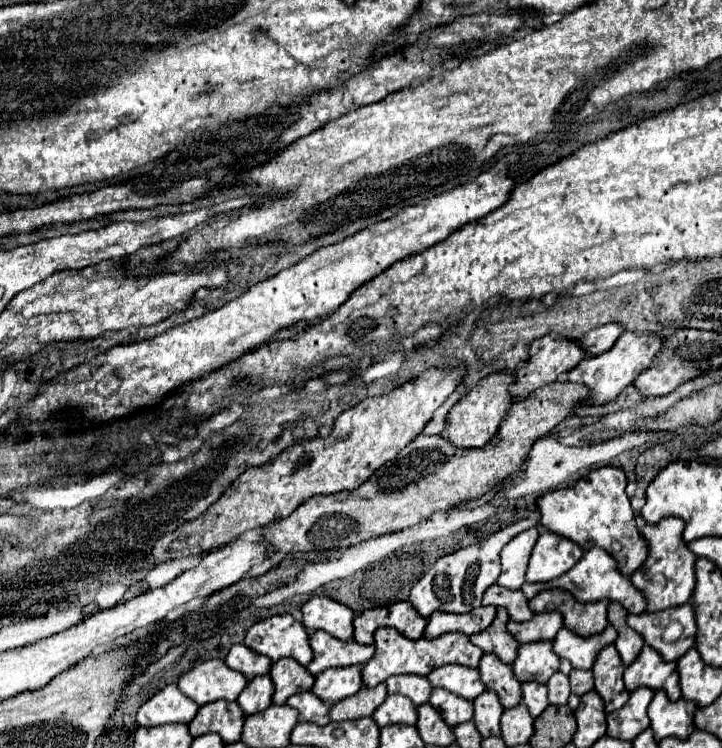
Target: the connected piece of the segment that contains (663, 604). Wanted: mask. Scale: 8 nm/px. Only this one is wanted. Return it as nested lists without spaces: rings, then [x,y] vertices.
[[[667,518],[661,524],[647,524],[641,534],[649,544],[649,560],[631,576],[631,582],[645,594],[647,612],[665,610],[689,602],[695,588],[695,560],[687,544],[683,542],[683,520]]]

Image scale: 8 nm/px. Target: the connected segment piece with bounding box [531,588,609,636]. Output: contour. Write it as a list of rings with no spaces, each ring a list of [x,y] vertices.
[[[561,588],[539,592],[531,600],[533,612],[559,610],[563,614],[565,626],[583,636],[593,636],[593,634],[599,634],[603,628],[607,628],[609,624],[607,606],[609,606],[609,600],[591,602],[591,604],[579,602],[567,590],[561,590]]]

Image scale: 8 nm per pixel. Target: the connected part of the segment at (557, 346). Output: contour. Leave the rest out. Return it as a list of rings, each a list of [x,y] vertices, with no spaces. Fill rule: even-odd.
[[[545,334],[531,344],[529,360],[515,372],[515,382],[509,386],[511,396],[525,398],[541,386],[555,382],[557,376],[569,372],[585,356],[579,344],[559,334]]]

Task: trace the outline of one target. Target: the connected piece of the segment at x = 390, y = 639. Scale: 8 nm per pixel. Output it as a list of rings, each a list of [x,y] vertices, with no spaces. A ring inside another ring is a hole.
[[[379,628],[379,632],[375,632],[375,648],[377,648],[375,656],[363,666],[363,684],[367,688],[375,688],[377,684],[385,682],[389,676],[401,674],[427,676],[443,664],[461,664],[461,666],[477,668],[483,656],[483,652],[475,644],[471,644],[469,636],[463,632],[449,632],[437,636],[435,640],[427,640],[427,638],[409,640],[395,628]]]

